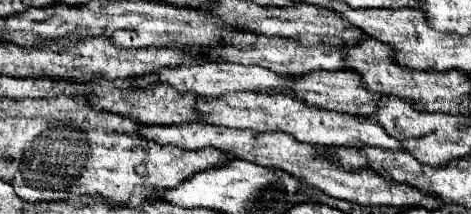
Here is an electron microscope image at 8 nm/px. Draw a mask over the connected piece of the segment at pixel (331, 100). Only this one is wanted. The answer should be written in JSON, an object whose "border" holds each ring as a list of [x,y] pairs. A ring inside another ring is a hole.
{"border":[[[338,70],[338,72],[316,72],[316,74],[304,74],[300,78],[296,78],[296,82],[292,84],[292,96],[314,104],[314,106],[322,106],[326,110],[342,110],[342,112],[350,112],[350,114],[364,114],[364,116],[372,116],[380,110],[380,92],[368,90],[362,82],[362,76],[356,70]]]}

